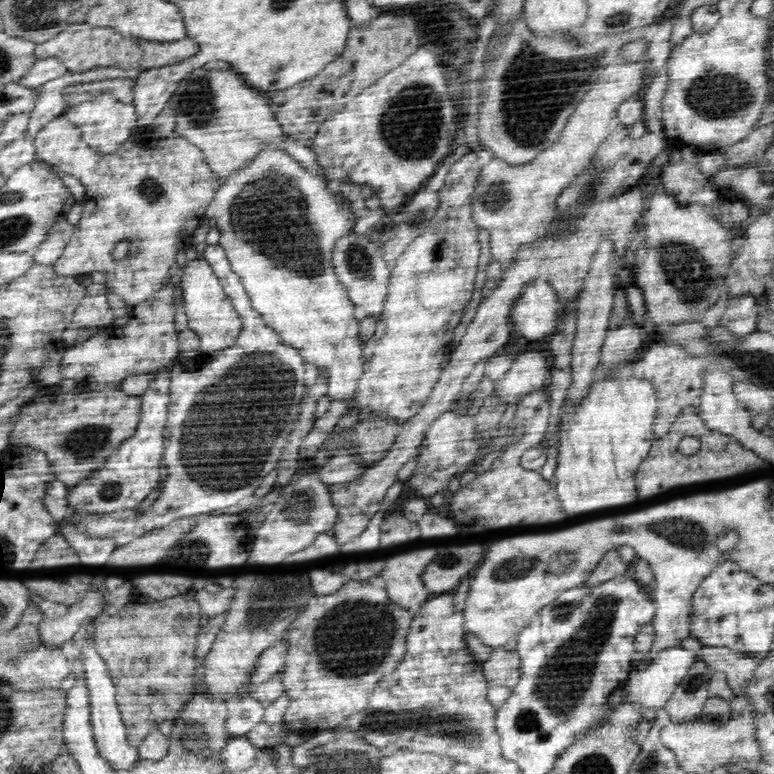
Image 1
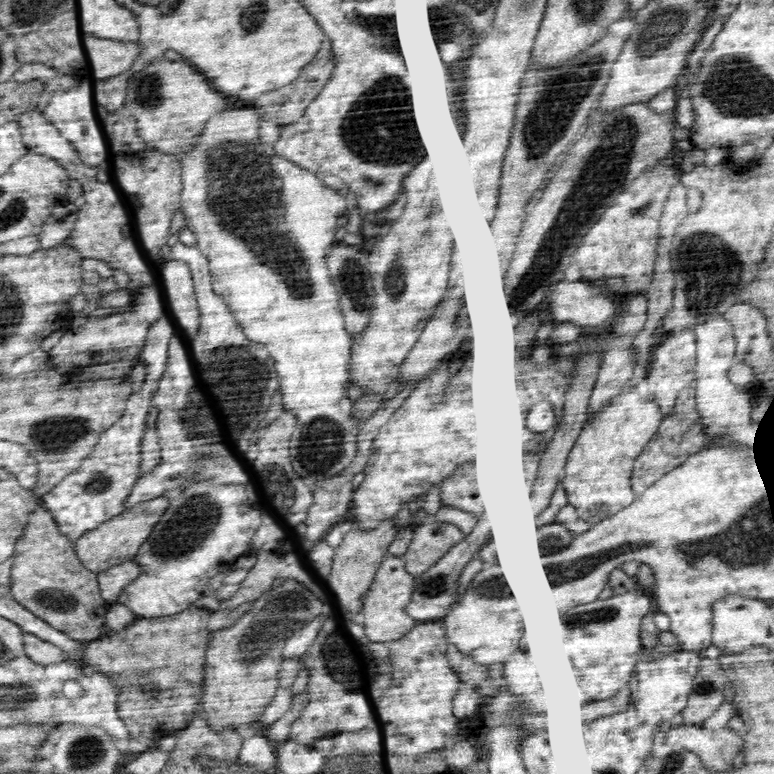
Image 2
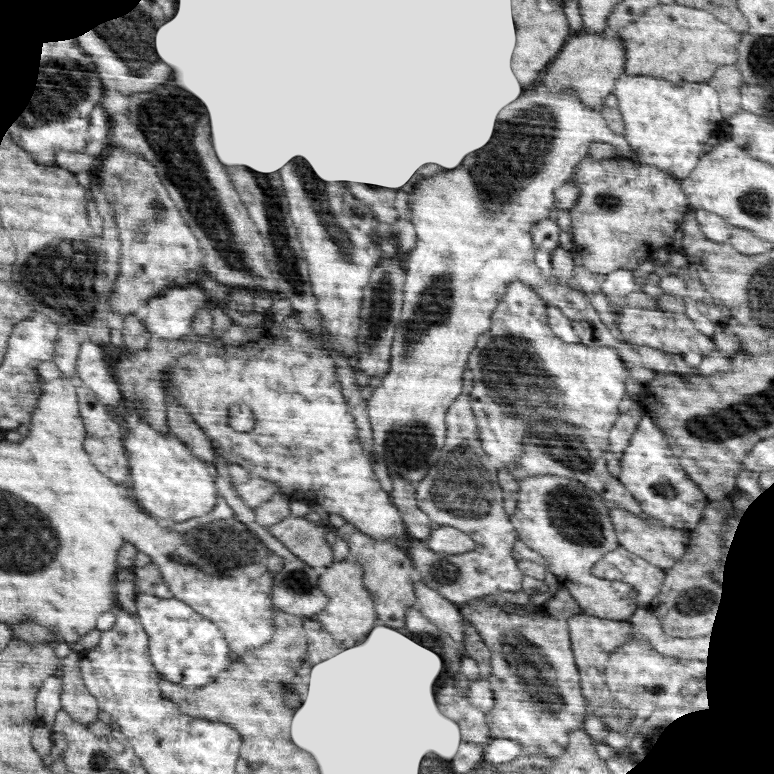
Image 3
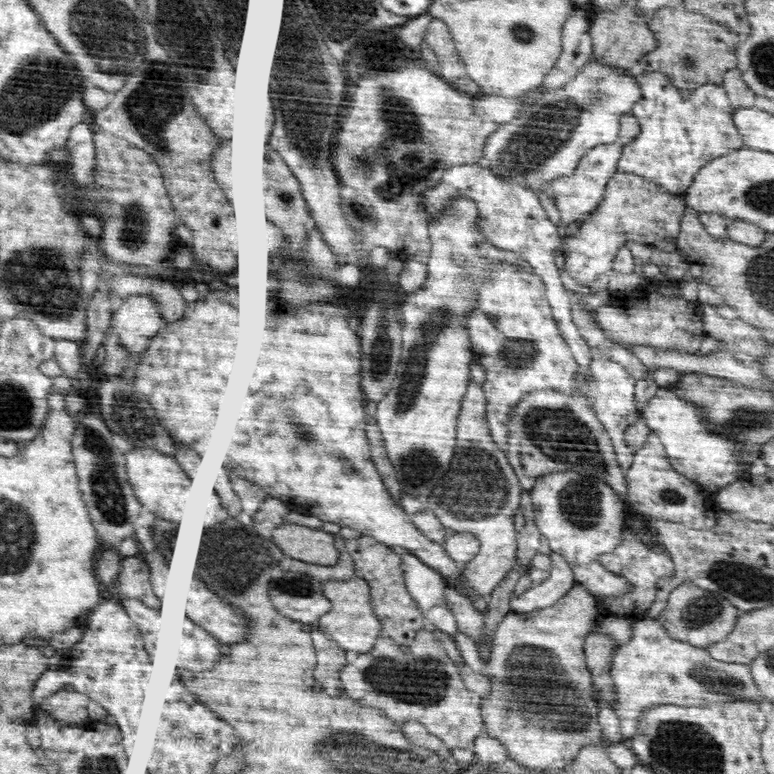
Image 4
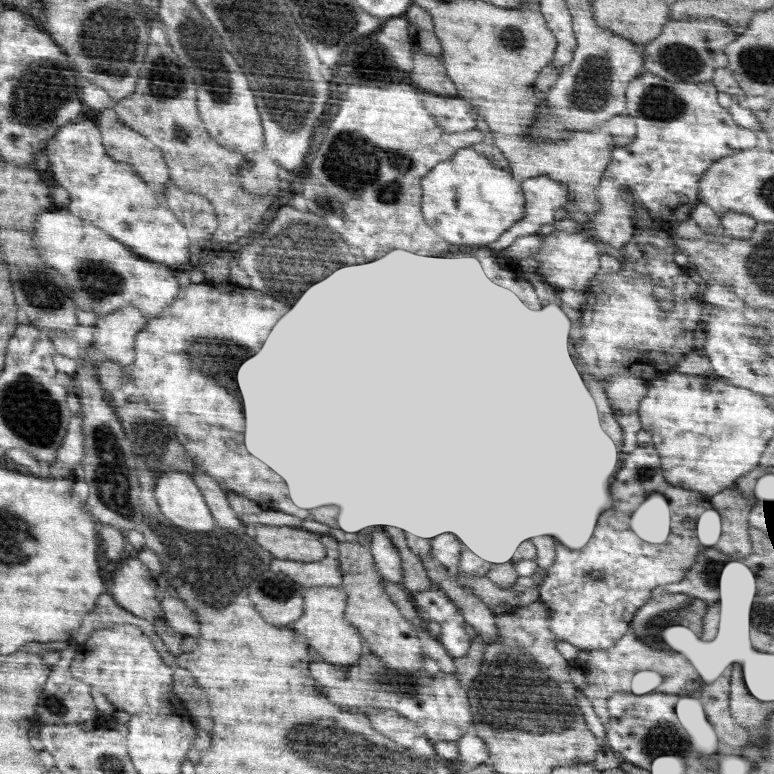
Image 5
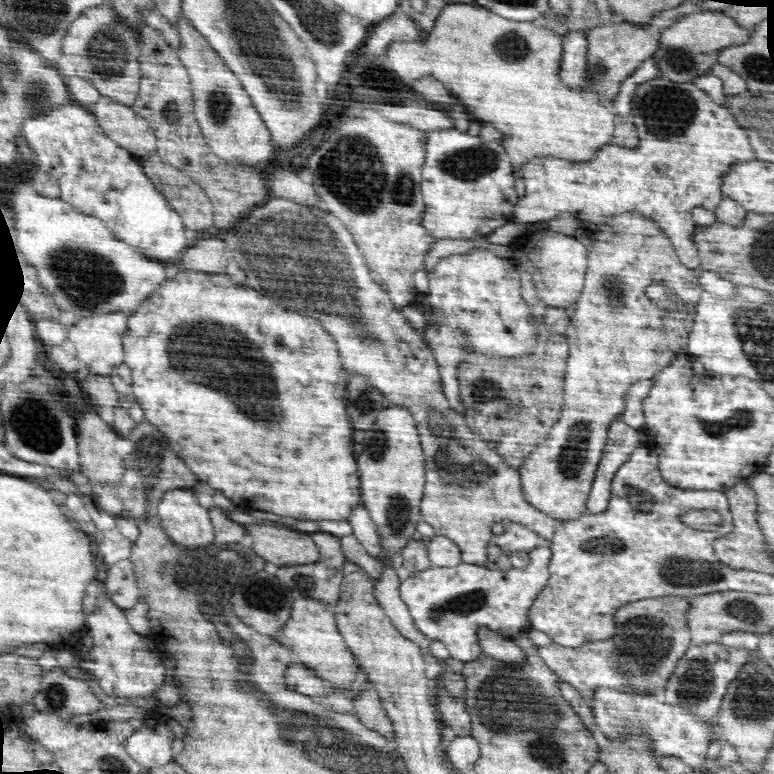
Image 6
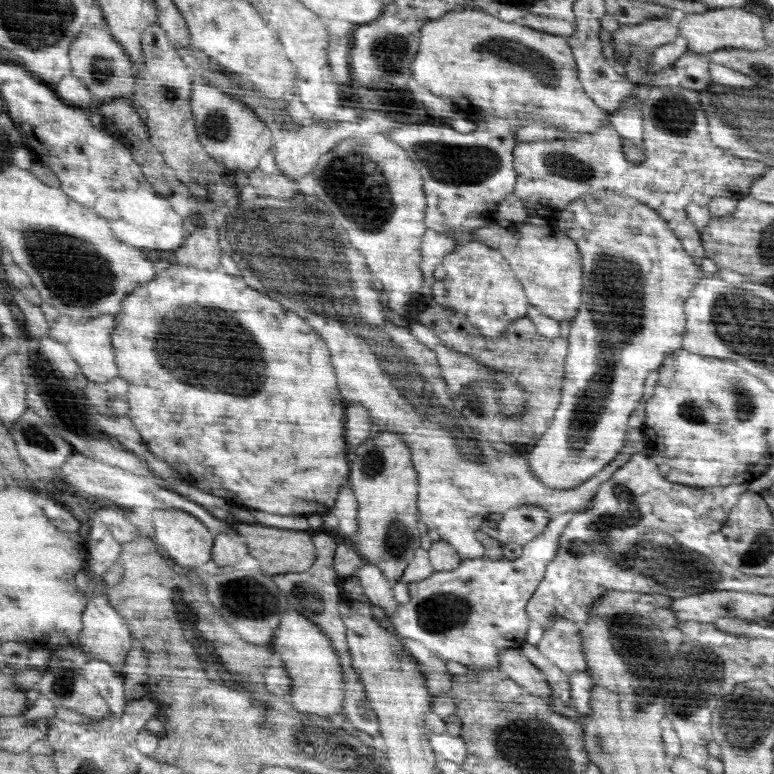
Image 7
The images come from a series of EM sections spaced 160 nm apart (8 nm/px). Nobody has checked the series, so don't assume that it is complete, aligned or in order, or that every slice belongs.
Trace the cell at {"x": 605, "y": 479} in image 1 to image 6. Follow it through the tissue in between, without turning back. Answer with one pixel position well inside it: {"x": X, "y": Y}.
{"x": 185, "y": 520}

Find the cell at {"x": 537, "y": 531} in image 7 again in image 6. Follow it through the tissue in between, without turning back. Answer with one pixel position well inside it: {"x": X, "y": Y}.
{"x": 517, "y": 538}

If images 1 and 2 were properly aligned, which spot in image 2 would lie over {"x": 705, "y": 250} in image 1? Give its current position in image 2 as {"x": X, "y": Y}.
{"x": 720, "y": 238}

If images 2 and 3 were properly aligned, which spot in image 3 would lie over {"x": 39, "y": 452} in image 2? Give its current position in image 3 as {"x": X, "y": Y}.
{"x": 720, "y": 450}

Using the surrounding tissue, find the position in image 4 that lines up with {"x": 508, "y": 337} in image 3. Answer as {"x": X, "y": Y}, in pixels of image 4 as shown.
{"x": 520, "y": 339}

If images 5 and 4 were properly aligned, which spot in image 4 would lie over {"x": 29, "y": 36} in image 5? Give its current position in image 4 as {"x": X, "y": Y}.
{"x": 19, "y": 34}

